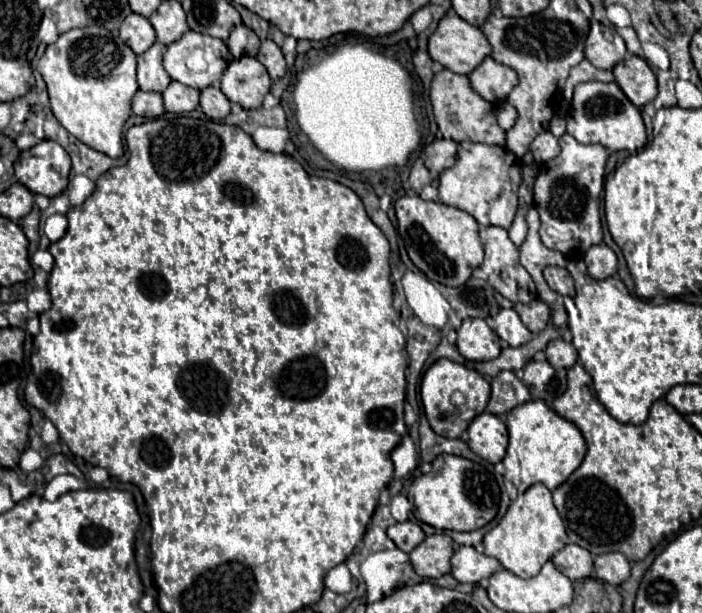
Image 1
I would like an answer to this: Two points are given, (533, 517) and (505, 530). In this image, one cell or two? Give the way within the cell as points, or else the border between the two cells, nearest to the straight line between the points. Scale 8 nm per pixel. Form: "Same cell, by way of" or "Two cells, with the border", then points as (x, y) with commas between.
Same cell, by way of (517, 518)

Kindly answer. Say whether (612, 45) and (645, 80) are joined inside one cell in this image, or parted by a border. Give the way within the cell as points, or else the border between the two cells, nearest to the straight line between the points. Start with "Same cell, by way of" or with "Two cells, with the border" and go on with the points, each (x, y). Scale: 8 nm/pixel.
Two cells, with the border (612, 71), (612, 69), (619, 62), (622, 62), (624, 59), (626, 59), (628, 55)

